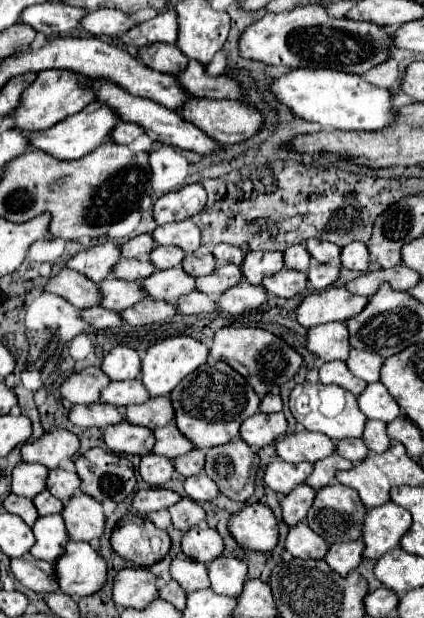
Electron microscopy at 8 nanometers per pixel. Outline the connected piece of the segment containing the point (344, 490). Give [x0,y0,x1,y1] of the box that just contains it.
[307,483,367,543]

